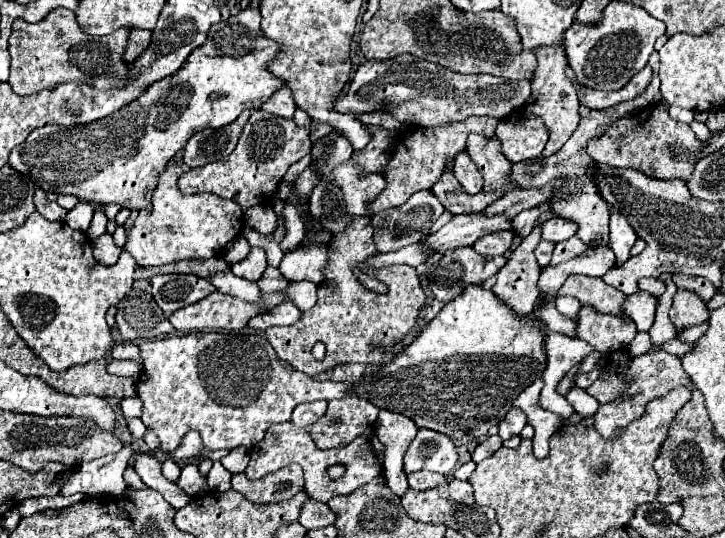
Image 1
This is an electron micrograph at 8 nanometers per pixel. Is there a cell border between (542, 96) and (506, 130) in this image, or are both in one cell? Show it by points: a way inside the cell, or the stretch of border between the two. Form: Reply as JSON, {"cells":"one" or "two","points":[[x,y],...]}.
{"cells":"two","points":[[525,107],[533,115],[540,117],[547,131],[549,131],[549,141],[545,145],[542,156]]}

